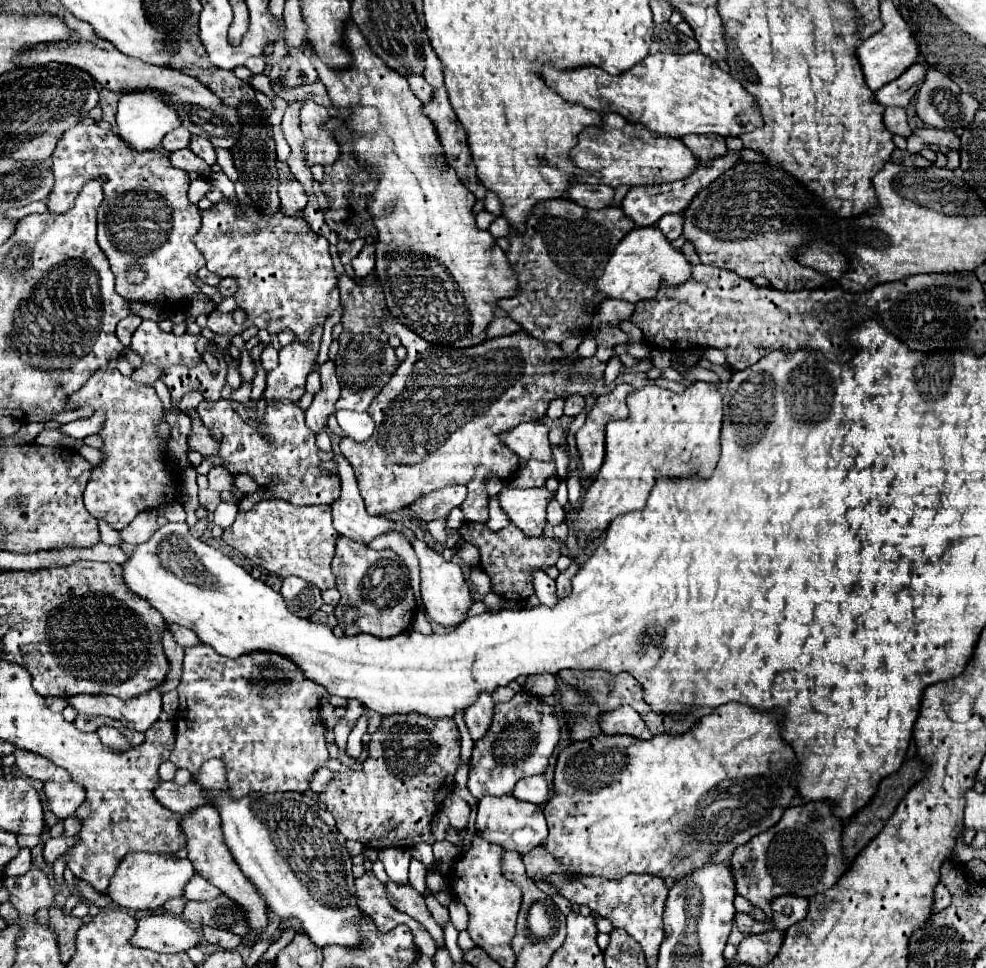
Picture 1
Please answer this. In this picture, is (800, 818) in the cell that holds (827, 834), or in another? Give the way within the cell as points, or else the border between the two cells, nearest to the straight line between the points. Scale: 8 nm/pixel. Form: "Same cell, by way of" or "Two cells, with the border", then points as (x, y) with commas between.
Same cell, by way of (810, 830)

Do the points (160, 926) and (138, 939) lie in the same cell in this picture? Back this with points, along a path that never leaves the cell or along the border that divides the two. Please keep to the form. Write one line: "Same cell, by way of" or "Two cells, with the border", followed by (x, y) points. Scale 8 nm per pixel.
Same cell, by way of (157, 926)

